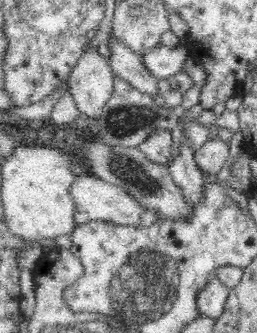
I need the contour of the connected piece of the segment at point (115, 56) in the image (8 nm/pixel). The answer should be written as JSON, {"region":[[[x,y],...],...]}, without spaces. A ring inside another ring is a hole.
{"region":[[[114,35],[107,44],[110,47],[109,59],[113,74],[130,83],[141,93],[151,97],[159,95],[158,79],[143,64],[142,56],[123,45]]]}

